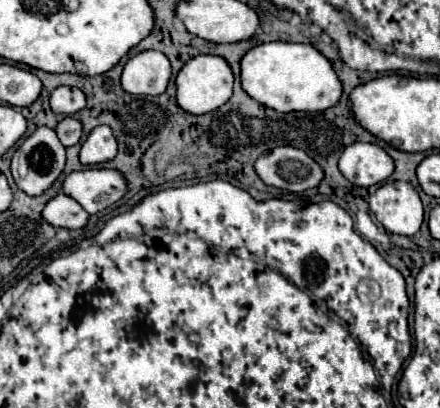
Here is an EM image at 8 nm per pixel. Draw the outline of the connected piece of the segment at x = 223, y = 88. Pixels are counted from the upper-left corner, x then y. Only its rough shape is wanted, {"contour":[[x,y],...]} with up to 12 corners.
{"contour":[[195,56],[177,74],[177,102],[207,114],[233,94],[221,56]]}

